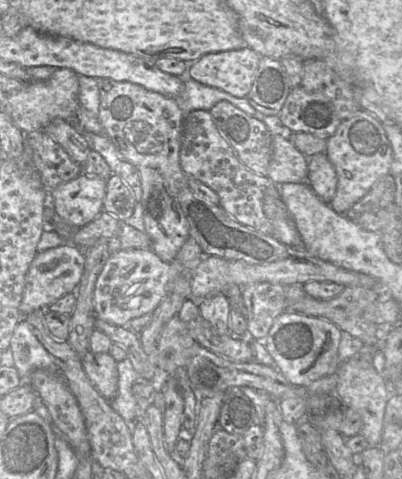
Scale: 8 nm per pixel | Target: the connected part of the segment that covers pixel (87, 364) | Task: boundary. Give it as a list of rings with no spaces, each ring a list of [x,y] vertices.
[[[89,351],[81,357],[81,364],[96,390],[111,401],[118,390],[117,361],[108,353]]]

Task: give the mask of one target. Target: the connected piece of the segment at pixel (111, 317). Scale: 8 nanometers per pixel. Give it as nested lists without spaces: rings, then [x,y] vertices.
[[[130,249],[109,256],[99,274],[93,306],[97,318],[113,325],[125,327],[132,319],[151,314],[170,293],[170,283],[183,273],[180,262],[162,261],[152,249]]]

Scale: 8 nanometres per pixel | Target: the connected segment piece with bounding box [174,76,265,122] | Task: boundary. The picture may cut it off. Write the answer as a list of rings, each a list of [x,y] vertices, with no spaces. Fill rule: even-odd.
[[[184,77],[185,90],[179,96],[176,96],[178,106],[185,114],[193,110],[209,111],[215,104],[220,101],[228,101],[235,105],[246,114],[253,116],[261,122],[265,114],[257,111],[247,100],[247,98],[235,97],[223,90],[215,87],[204,85],[190,77]]]

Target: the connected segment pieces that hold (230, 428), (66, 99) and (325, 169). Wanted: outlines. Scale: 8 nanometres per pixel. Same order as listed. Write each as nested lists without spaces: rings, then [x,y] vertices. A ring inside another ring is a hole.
[[[230,389],[225,394],[218,423],[227,433],[244,434],[258,424],[253,402],[240,389]]]
[[[56,68],[50,78],[44,81],[28,82],[21,90],[8,93],[11,118],[23,133],[43,130],[55,119],[72,121],[79,106],[79,78],[68,68]]]
[[[326,153],[308,157],[308,183],[325,203],[329,204],[336,194],[337,174]]]

